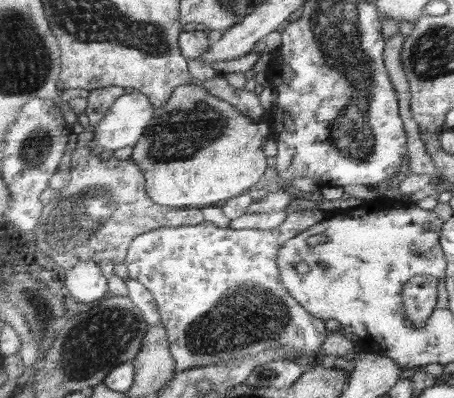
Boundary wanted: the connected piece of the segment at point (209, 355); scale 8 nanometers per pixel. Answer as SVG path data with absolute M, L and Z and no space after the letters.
M305 209L289 212L286 221L273 230L219 228L205 220L195 226L165 226L135 238L124 264L129 277L143 282L154 294L162 324L167 326L176 374L239 357L250 357L267 350L284 350L304 359L322 351L328 338L325 321L311 314L287 290L281 279L278 254L287 241L326 218L327 214L322 210Z

